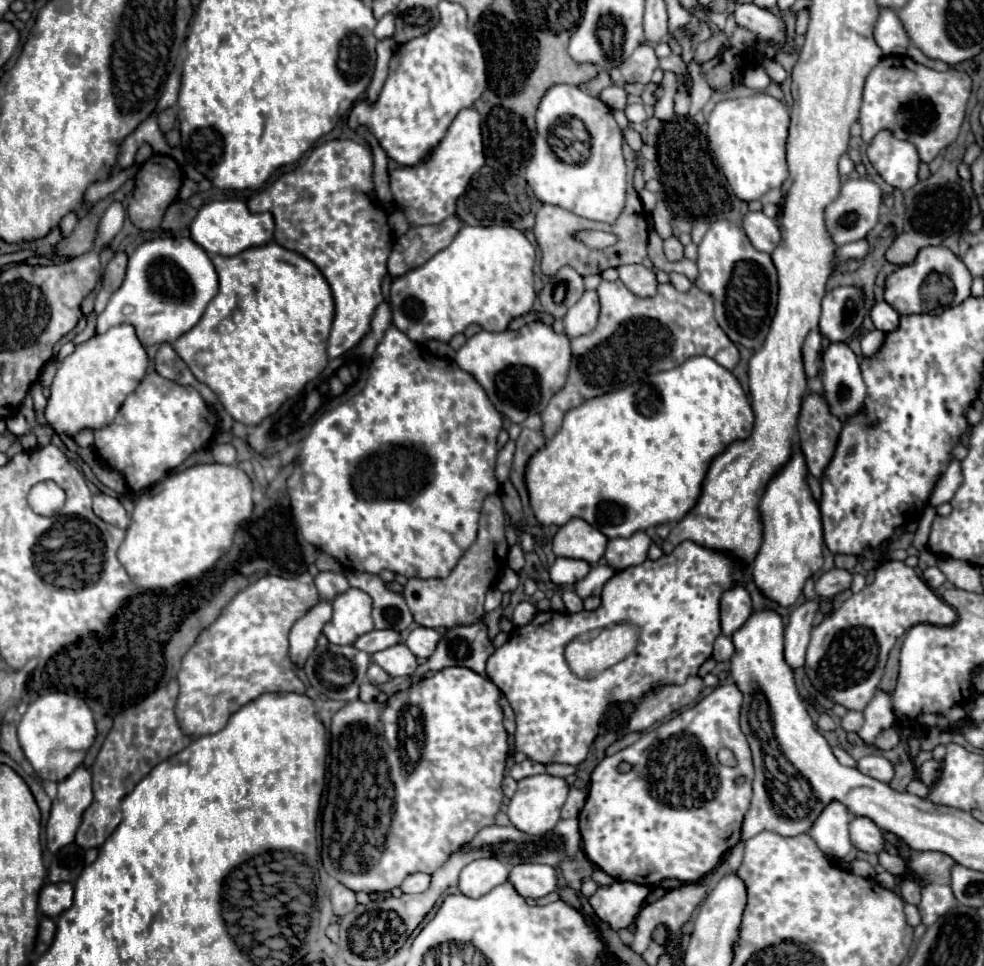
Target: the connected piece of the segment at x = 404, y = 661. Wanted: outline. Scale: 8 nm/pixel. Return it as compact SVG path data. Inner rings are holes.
M392 645L384 651L378 651L372 655L374 663L378 663L390 677L404 677L404 675L412 675L418 667L416 657L412 655L412 651L404 645Z

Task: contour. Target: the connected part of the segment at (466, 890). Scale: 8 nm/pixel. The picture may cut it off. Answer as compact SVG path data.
M476 859L460 871L460 893L468 897L482 897L496 885L506 883L508 867L496 859Z

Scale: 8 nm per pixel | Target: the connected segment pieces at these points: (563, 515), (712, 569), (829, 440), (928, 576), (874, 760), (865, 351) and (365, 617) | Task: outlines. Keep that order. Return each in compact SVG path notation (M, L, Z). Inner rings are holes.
M704 355L690 357L676 369L656 373L646 383L584 401L564 415L560 431L528 459L524 479L534 517L542 525L564 525L572 517L580 517L608 539L676 523L696 505L712 459L734 441L748 439L752 423L750 403L736 377Z
M684 541L676 545L672 553L666 553L656 561L646 559L640 565L632 565L622 571L616 571L604 585L602 603L598 609L582 611L574 615L558 613L558 611L538 611L530 623L522 627L514 627L514 631L510 633L510 639L488 657L486 675L490 677L492 683L498 685L498 689L504 693L504 697L514 709L516 749L526 753L528 759L544 765L546 763L568 763L568 765L582 763L588 755L590 745L594 743L598 735L600 719L608 705L622 703L622 701L638 705L640 699L652 689L658 689L664 685L684 685L688 677L698 675L698 669L702 667L702 663L712 657L712 645L716 637L722 633L720 631L720 599L724 591L736 585L748 585L750 579L752 579L750 567L738 557L732 557L726 551L702 547L694 541ZM620 621L634 623L640 629L640 641L634 653L630 653L624 661L616 663L614 667L602 671L598 677L580 681L570 671L564 659L566 643L586 631L604 629Z
M810 393L802 401L802 411L798 417L798 439L806 467L814 477L820 477L828 465L840 429L840 419L830 411L830 405L820 393Z
M928 567L928 569L924 571L924 579L926 579L926 583L928 583L932 589L938 589L938 587L946 581L944 573L942 573L938 567Z
M868 755L868 757L862 757L858 761L858 769L868 775L868 777L874 777L878 781L884 781L884 783L890 783L894 779L894 765L882 757L882 755Z
M868 331L864 337L862 337L862 355L864 357L870 357L872 353L876 353L876 349L880 349L884 341L884 333L882 331Z
M348 589L334 597L332 619L324 627L330 643L352 645L358 637L372 631L372 599L360 589Z

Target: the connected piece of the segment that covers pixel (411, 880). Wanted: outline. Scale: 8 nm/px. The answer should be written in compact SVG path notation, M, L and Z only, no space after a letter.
M414 873L414 875L408 875L404 879L404 883L400 885L400 889L404 893L422 893L430 887L430 875L426 873Z

